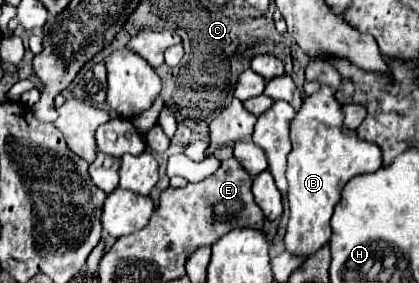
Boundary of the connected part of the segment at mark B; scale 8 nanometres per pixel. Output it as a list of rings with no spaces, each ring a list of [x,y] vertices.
[[[320,86],[318,92],[304,98],[300,110],[290,122],[290,138],[292,152],[288,154],[286,170],[290,184],[290,222],[284,244],[288,252],[306,258],[330,240],[330,218],[344,184],[358,174],[376,172],[382,166],[382,152],[376,144],[360,140],[356,134],[348,134],[342,104],[334,98],[334,90],[330,86]]]

